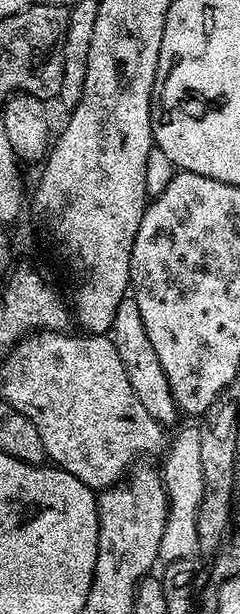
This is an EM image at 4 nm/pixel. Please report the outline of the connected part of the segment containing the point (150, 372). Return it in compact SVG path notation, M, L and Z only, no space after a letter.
M125 295L122 303L118 303L118 315L114 315L114 323L110 330L114 347L118 347L118 356L122 358L122 367L126 367L126 376L130 378L130 387L134 387L134 395L138 395L138 403L146 407L146 411L158 424L171 427L178 418L176 400L170 391L170 383L158 361L158 354L150 345L146 335L146 327L142 327L142 315L138 311L136 298Z

